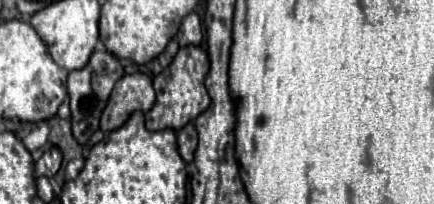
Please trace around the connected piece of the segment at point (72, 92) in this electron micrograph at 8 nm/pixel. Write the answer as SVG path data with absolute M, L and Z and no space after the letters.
M94 50L88 64L80 70L72 70L68 74L68 96L70 96L70 110L72 110L72 132L74 138L80 144L86 144L90 140L90 136L98 130L98 122L100 122L100 114L108 102L108 96L112 92L112 86L124 76L122 64L118 62L116 56L102 52L102 50Z

